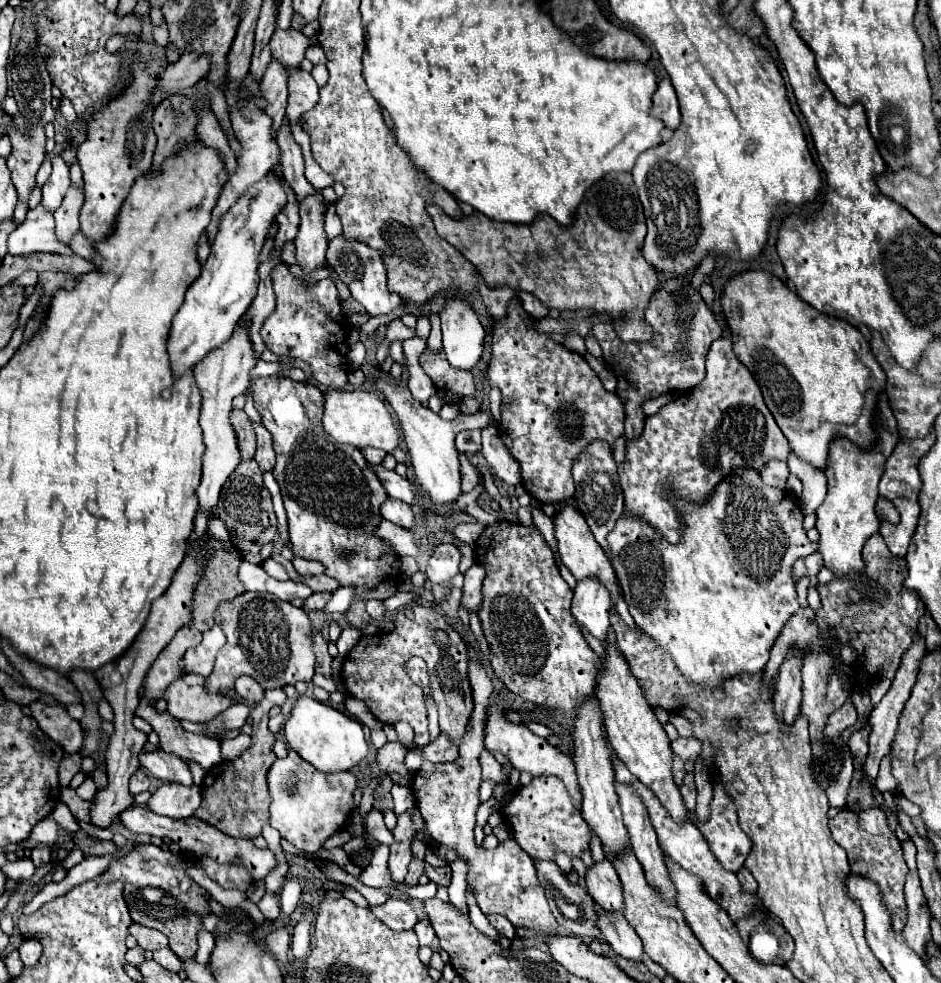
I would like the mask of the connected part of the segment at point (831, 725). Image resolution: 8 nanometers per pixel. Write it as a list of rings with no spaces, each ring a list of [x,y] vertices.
[[[844,704],[840,710],[832,712],[832,716],[828,716],[828,722],[826,722],[822,734],[824,734],[824,738],[834,738],[834,736],[842,734],[854,722],[856,722],[856,708],[854,708],[854,704]]]

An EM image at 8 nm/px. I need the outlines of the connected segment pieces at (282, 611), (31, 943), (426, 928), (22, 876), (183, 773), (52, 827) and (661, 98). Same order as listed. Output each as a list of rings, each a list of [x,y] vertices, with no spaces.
[[[244,592],[234,600],[220,602],[216,608],[216,622],[226,634],[226,646],[216,654],[214,670],[208,676],[210,692],[228,692],[234,688],[238,676],[252,676],[262,688],[282,688],[298,680],[312,682],[314,650],[312,650],[312,622],[302,608],[264,592]]]
[[[30,938],[30,940],[24,940],[18,950],[20,950],[20,956],[22,956],[24,966],[34,966],[34,964],[38,964],[38,960],[40,960],[42,944],[40,944],[38,940],[32,940],[32,938]]]
[[[428,918],[418,920],[418,924],[414,926],[414,932],[416,932],[418,940],[420,940],[420,946],[430,946],[432,940],[434,940],[434,936],[436,936],[434,934],[434,928],[432,928],[432,924],[430,924]]]
[[[20,858],[20,860],[16,860],[16,862],[6,862],[6,864],[2,866],[4,876],[6,876],[6,878],[12,878],[12,880],[16,880],[16,882],[30,878],[30,876],[34,874],[34,870],[36,870],[36,866],[32,864],[30,858]]]
[[[164,750],[140,752],[138,760],[140,760],[142,768],[148,768],[148,772],[160,780],[180,782],[184,786],[192,784],[192,774],[188,770],[188,764],[176,754],[168,754]]]
[[[44,818],[44,820],[40,820],[40,824],[36,824],[32,828],[30,838],[20,845],[32,849],[39,843],[54,845],[56,840],[58,840],[58,824],[52,818]]]
[[[662,80],[658,84],[658,90],[652,96],[652,116],[664,122],[666,128],[676,130],[680,124],[680,110],[678,110],[678,100],[676,92],[670,84],[670,80]]]

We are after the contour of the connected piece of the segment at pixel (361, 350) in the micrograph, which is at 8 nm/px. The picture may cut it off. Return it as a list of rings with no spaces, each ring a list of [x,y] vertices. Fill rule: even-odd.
[[[361,341],[350,344],[350,352],[348,354],[348,363],[350,368],[360,368],[366,356],[366,349]]]

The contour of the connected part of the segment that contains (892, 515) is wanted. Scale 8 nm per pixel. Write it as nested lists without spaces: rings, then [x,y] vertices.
[[[879,497],[876,503],[875,511],[878,515],[878,518],[887,520],[893,524],[897,524],[900,521],[900,514],[893,506],[893,504],[884,499]]]

